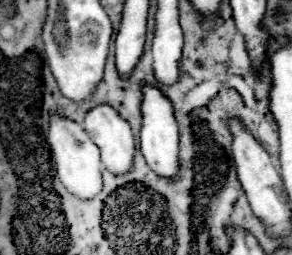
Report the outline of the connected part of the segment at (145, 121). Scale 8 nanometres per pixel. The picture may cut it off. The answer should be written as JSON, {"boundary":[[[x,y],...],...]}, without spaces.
{"boundary":[[[142,85],[142,129],[140,151],[146,163],[162,177],[172,179],[178,171],[178,123],[174,119],[170,99],[156,85]]]}

